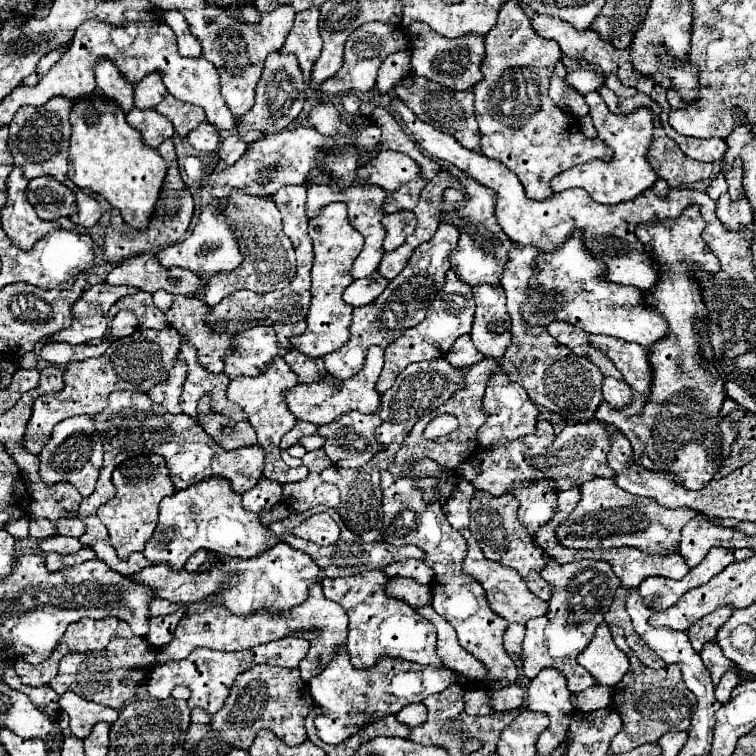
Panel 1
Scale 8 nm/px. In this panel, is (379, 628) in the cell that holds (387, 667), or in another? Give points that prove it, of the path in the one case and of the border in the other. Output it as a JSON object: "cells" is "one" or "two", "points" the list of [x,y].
{"cells":"two","points":[[346,643],[352,664],[361,669],[372,667],[376,662],[380,661],[380,658],[388,656],[423,665],[443,667]]}

